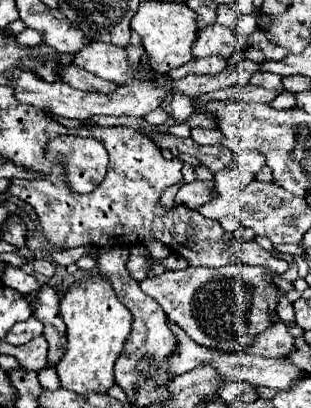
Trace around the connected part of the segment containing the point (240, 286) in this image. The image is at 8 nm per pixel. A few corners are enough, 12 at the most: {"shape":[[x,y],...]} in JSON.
{"shape":[[186,267],[146,277],[172,323],[240,353],[274,321],[264,267]]}

